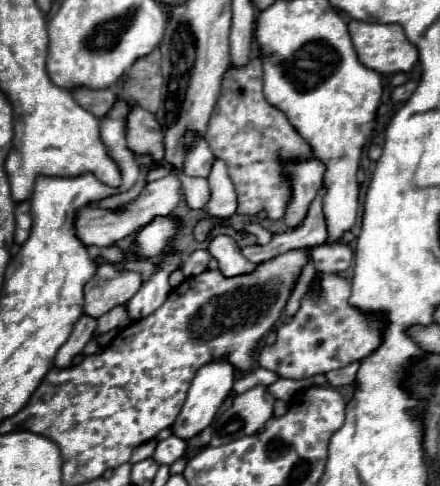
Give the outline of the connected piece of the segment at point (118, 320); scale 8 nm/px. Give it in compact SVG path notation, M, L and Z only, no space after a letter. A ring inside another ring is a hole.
M125 305L115 307L115 309L111 309L109 313L105 313L103 317L97 319L95 337L103 335L103 333L107 333L107 331L111 331L111 329L115 329L115 327L125 327L125 325L129 325L129 323L131 323L131 321L129 321L129 317L127 317Z

